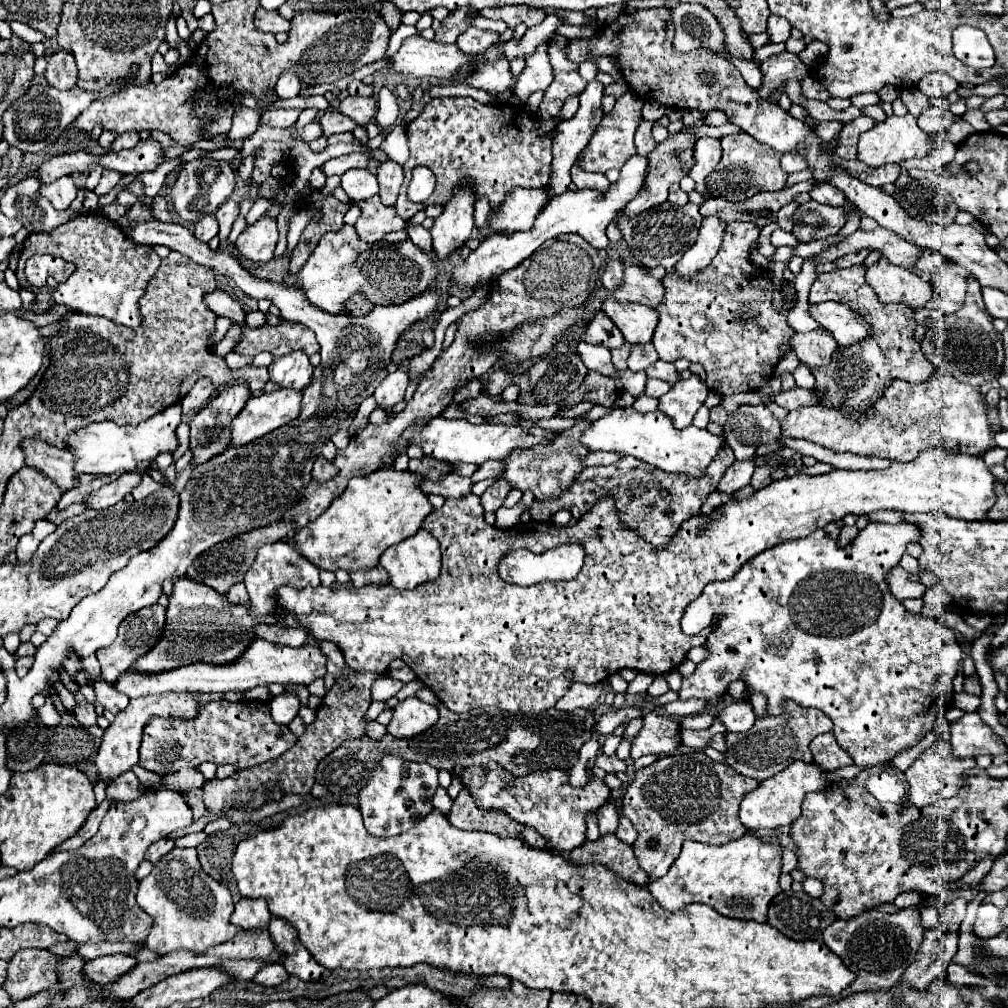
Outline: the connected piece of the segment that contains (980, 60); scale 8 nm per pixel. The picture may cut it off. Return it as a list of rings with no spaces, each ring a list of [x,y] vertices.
[[[959,26],[953,32],[953,54],[967,66],[987,68],[995,64],[993,46],[983,30],[975,26]]]

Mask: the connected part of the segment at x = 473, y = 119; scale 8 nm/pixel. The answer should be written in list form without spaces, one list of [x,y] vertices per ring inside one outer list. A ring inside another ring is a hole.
[[[555,36],[549,46],[549,58],[553,66],[555,80],[545,90],[543,100],[535,112],[529,112],[523,106],[509,104],[481,104],[473,98],[433,98],[421,112],[419,118],[407,124],[409,140],[409,160],[403,164],[405,180],[401,184],[395,210],[401,218],[409,220],[415,212],[423,210],[429,204],[445,206],[453,192],[461,186],[469,186],[475,192],[475,200],[487,198],[491,208],[503,202],[505,194],[517,186],[539,188],[547,186],[551,178],[551,142],[553,130],[539,136],[539,126],[547,120],[555,120],[569,96],[579,96],[587,82],[579,76],[579,64],[569,62],[565,54],[565,42],[571,42],[565,36]],[[413,166],[427,166],[437,176],[435,192],[421,204],[415,204],[407,198],[407,186],[411,180]]]

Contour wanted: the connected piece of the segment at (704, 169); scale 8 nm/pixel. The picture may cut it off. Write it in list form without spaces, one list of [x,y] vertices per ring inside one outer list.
[[[713,136],[699,138],[695,144],[695,154],[697,154],[697,162],[689,172],[689,176],[697,182],[697,192],[705,196],[705,176],[717,166],[721,158],[721,140]]]

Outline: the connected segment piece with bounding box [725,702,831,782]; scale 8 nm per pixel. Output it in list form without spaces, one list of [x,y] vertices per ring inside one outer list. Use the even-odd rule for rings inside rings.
[[[793,702],[785,706],[781,716],[765,716],[759,718],[747,732],[731,734],[727,732],[727,764],[735,768],[739,774],[749,776],[757,782],[763,782],[781,770],[785,770],[791,762],[803,760],[813,762],[809,752],[809,742],[823,732],[831,732],[831,722],[819,710],[805,710]]]

